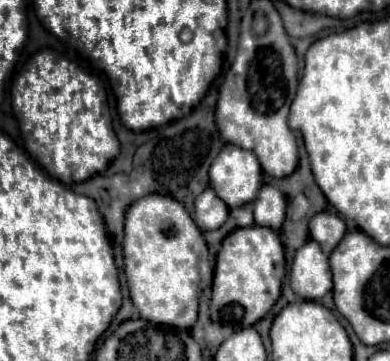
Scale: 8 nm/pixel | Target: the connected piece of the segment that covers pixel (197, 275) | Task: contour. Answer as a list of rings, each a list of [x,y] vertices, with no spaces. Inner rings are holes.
[[[145,195],[127,209],[123,257],[125,257],[125,277],[129,283],[131,301],[143,319],[181,329],[189,329],[195,325],[199,297],[203,287],[211,283],[213,269],[207,261],[207,243],[201,231],[197,229],[191,215],[177,199],[163,195]]]

